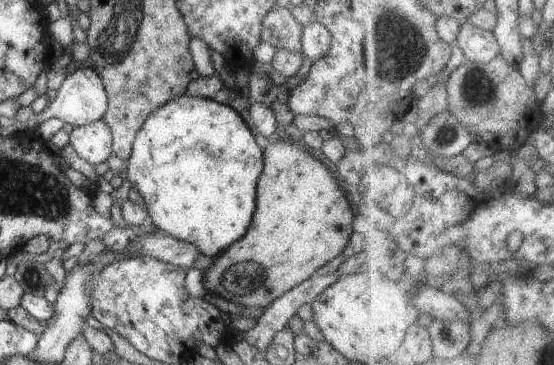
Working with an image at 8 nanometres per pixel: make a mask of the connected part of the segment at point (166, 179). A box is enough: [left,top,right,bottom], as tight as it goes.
[126,94,264,258]

